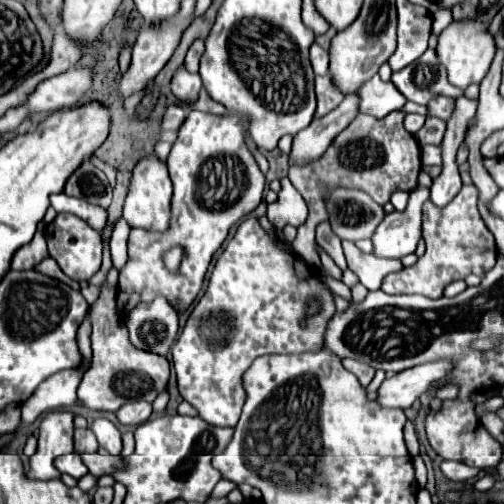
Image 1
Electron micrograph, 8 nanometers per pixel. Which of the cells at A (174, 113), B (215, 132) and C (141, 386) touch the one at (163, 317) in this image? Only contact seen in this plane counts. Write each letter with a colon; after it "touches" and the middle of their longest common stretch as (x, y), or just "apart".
A: apart
B: touches (154, 299)
C: touches (137, 347)

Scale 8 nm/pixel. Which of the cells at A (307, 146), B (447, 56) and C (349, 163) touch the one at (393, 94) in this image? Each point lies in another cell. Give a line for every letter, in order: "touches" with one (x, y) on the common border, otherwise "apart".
A: touches (359, 101)
B: apart
C: touches (378, 117)

